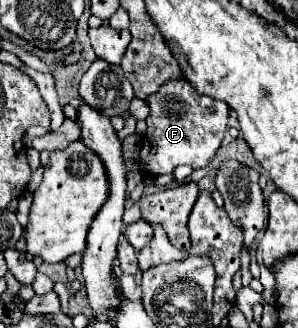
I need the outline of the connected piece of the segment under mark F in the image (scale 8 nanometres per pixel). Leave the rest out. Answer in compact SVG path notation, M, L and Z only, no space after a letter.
M175 79L175 83L165 83L151 99L147 99L151 109L147 121L145 139L141 139L139 163L145 175L157 177L173 173L179 165L191 165L193 169L205 167L217 153L223 135L227 131L229 107L225 101L217 101L207 95L199 95L189 81Z

